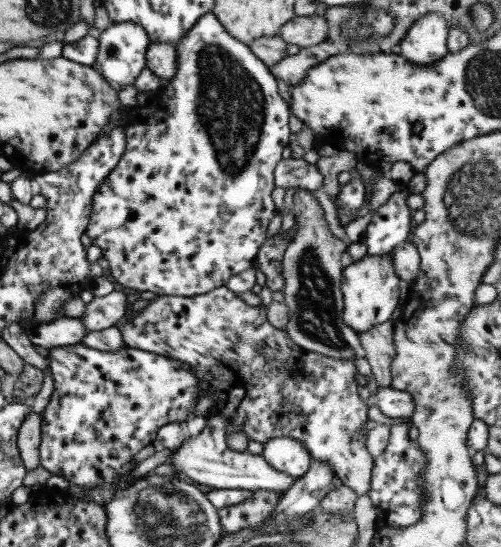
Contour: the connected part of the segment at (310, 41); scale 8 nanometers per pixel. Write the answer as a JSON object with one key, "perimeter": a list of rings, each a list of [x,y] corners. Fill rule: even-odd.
{"perimeter":[[[294,16],[281,27],[278,37],[288,44],[307,47],[322,42],[327,36],[327,23],[323,16]]]}

